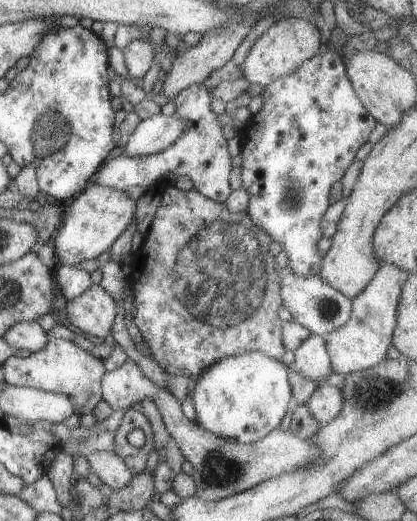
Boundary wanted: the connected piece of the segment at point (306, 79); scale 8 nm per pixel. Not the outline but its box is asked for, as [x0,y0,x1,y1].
[239,51,376,276]

